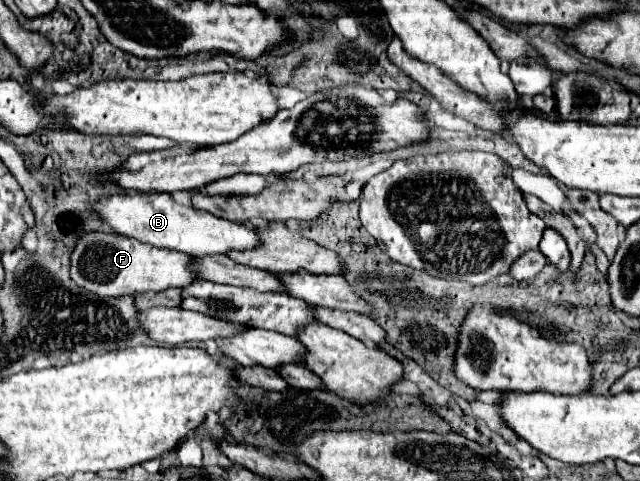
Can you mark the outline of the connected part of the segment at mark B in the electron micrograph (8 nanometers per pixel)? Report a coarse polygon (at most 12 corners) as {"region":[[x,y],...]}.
{"region":[[114,194],[94,210],[116,234],[194,258],[260,246],[252,226],[178,204]]}

